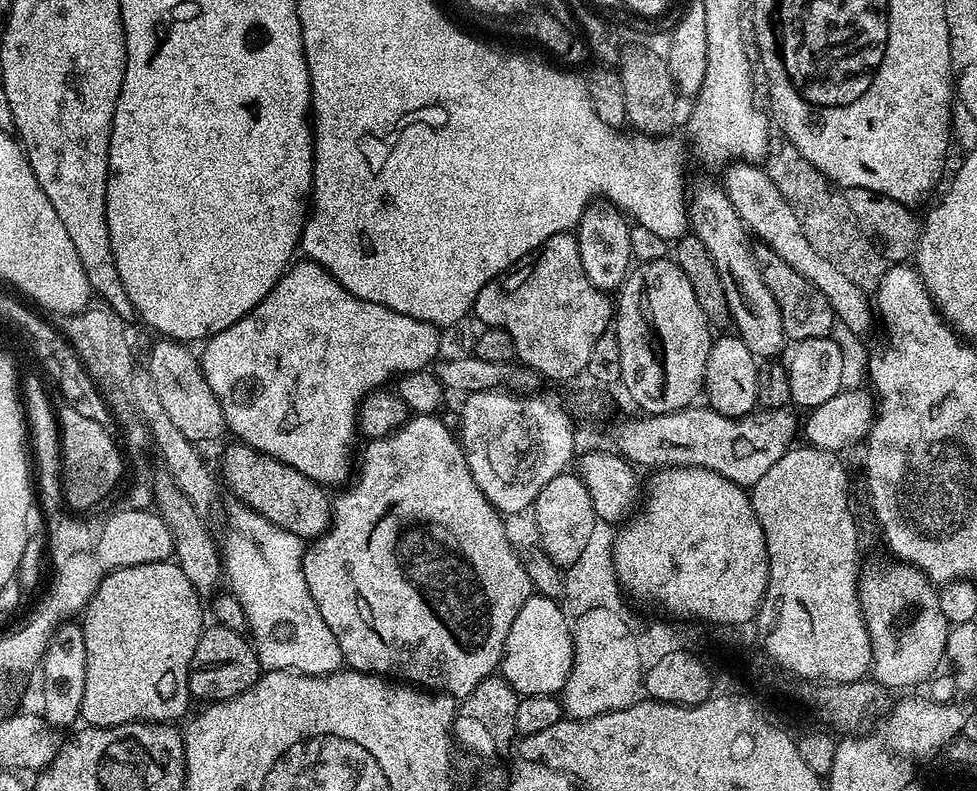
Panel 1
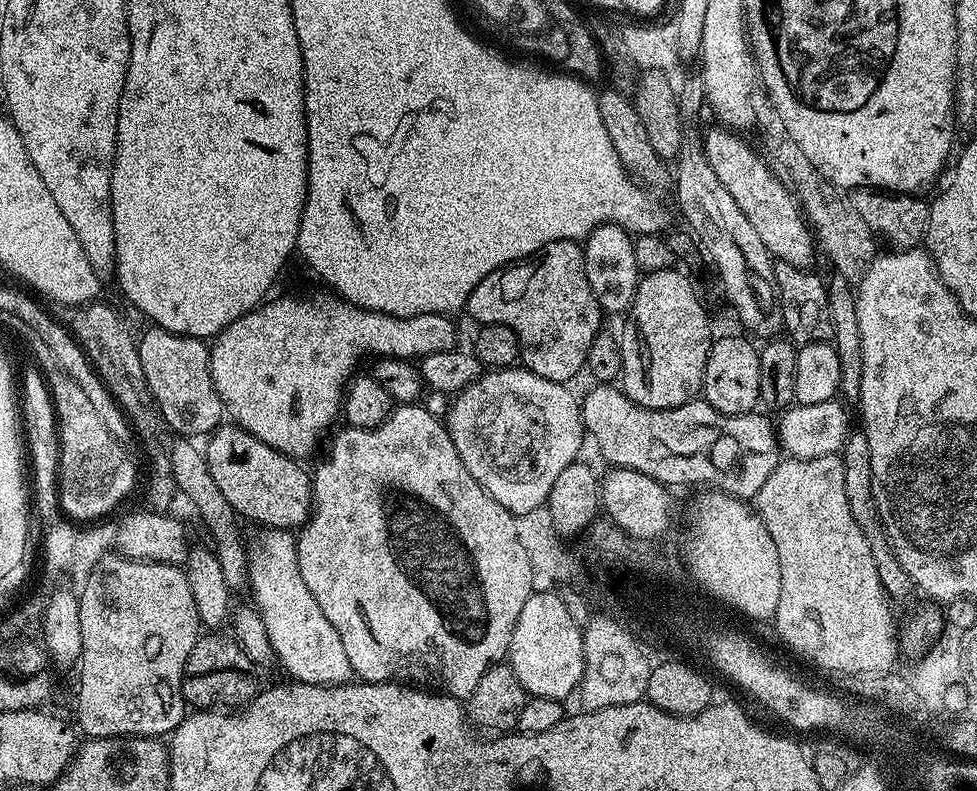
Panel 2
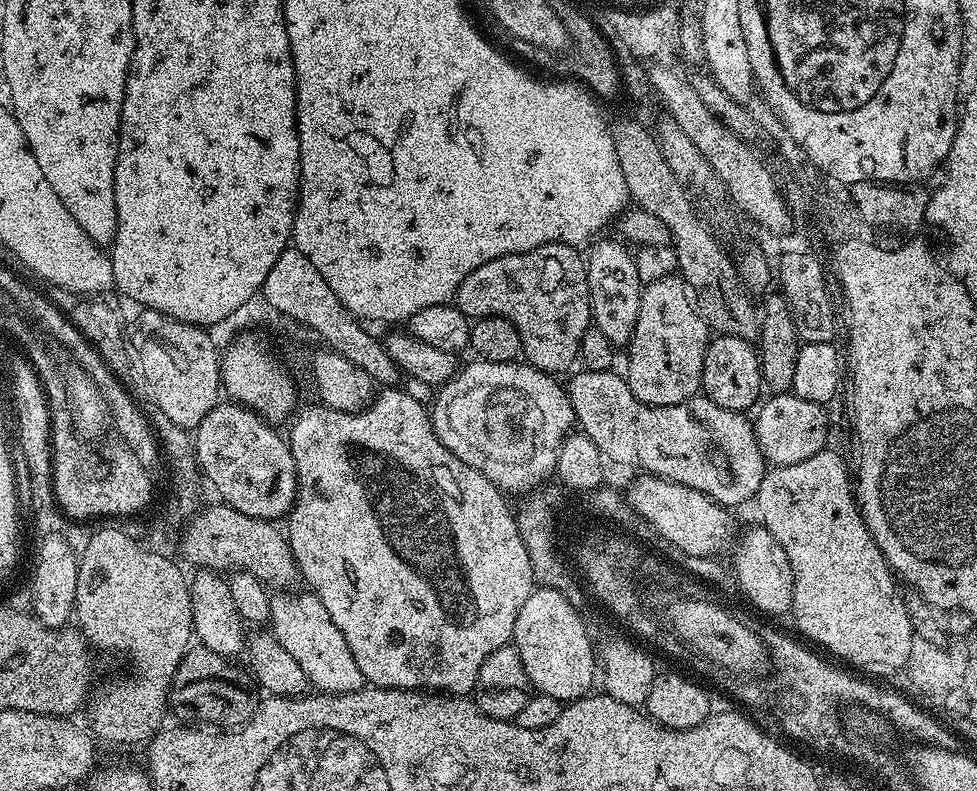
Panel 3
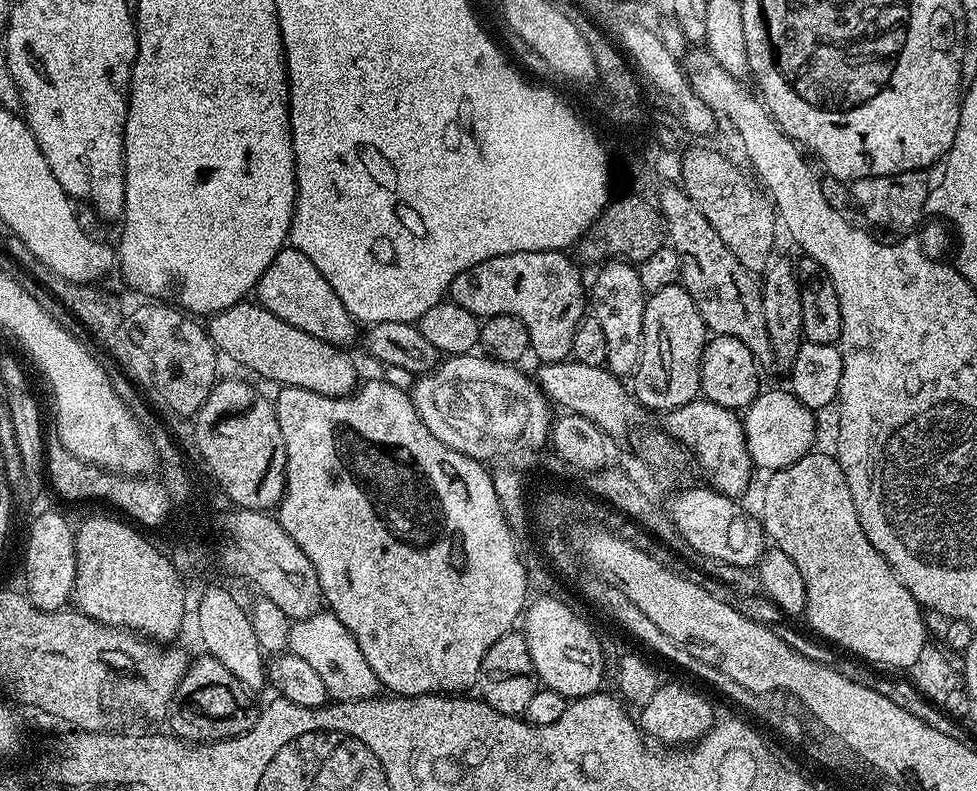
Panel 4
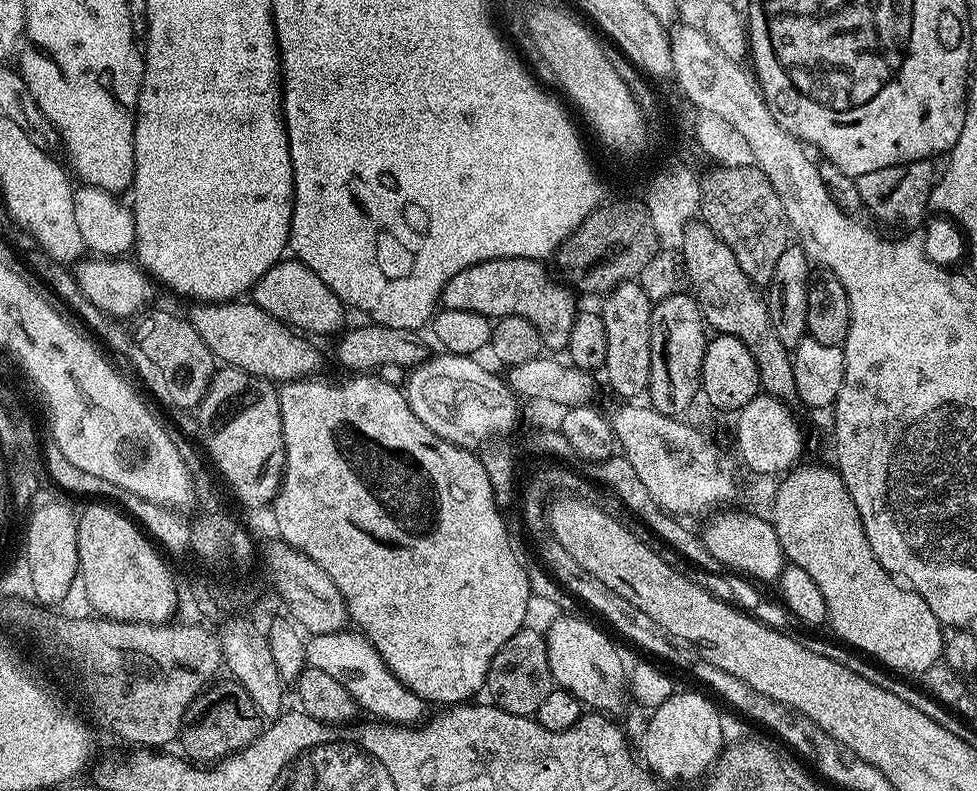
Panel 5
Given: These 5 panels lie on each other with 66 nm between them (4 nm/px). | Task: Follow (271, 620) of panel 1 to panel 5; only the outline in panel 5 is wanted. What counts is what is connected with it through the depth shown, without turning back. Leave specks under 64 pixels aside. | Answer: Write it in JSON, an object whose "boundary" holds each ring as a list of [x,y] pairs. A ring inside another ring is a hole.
{"boundary":[[[341,630],[325,636],[312,636],[306,644],[307,663],[313,668],[338,678],[356,699],[357,705],[369,712],[369,717],[397,726],[416,726],[425,719],[426,701],[405,686],[386,666],[372,643],[356,630]]]}

